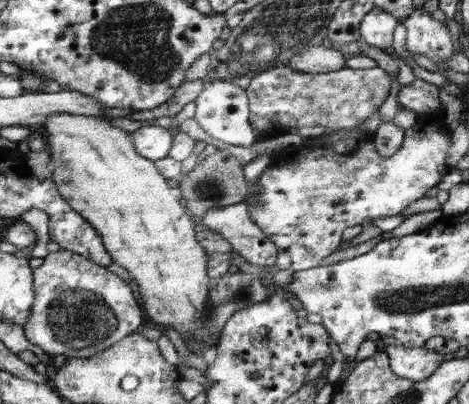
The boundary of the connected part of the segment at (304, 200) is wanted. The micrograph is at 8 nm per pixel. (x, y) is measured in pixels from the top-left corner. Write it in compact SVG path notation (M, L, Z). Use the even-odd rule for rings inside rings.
M437 112L418 115L417 121L404 133L404 140L399 151L391 157L378 154L371 135L357 133L358 127L349 129L327 129L321 136L305 139L301 145L291 145L279 154L273 153L273 162L260 175L257 185L259 198L255 206L248 206L255 225L262 230L279 250L275 266L278 270L292 272L305 271L321 266L321 263L339 251L343 233L355 225L371 224L373 219L393 217L401 214L421 197L425 197L427 189L435 188L441 181L445 171L445 157L453 143L449 139L449 127L442 123L444 116Z

